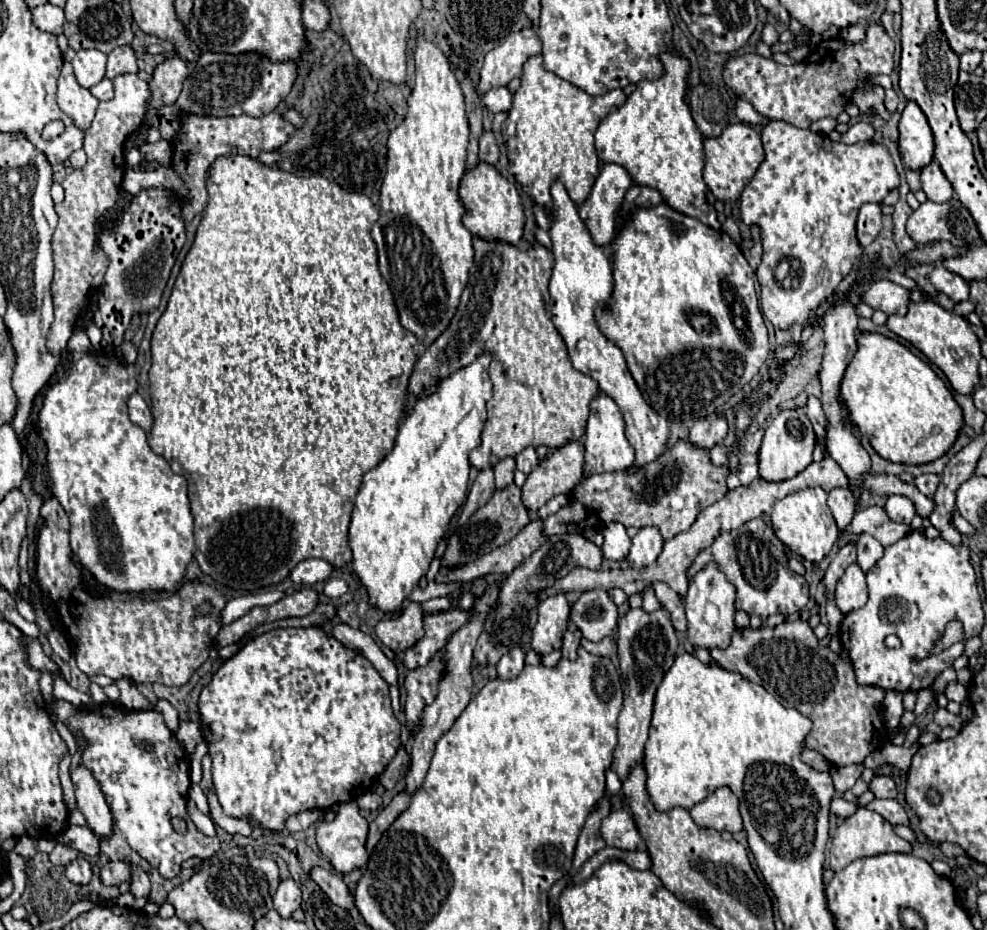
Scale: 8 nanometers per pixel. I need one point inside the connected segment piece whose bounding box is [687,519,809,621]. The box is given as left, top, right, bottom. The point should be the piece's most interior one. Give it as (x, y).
(752, 558)

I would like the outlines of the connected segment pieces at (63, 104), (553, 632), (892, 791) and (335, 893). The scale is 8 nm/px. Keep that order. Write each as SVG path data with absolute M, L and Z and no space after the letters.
M71 63L63 65L61 77L59 77L59 91L57 91L57 105L63 113L67 113L73 123L81 129L87 131L99 101L89 93L89 89L81 87L73 75Z
M563 593L547 597L545 601L539 603L537 607L539 617L533 627L533 635L529 643L529 647L537 655L543 657L555 649L561 649L561 639L569 623L569 611L571 611L571 605L567 603Z
M875 775L869 789L873 791L875 799L895 799L897 796L895 781L885 775Z
M315 867L311 871L311 879L325 891L325 895L335 903L339 905L343 911L351 911L355 907L355 899L353 895L349 893L347 885L343 883L343 879L337 875L337 873L331 873L327 869L321 869L321 867Z

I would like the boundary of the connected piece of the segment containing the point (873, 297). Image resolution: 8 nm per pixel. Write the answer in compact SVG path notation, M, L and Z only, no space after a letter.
M889 279L873 281L861 297L863 303L867 303L873 309L881 309L887 315L903 315L907 313L909 305L909 291Z

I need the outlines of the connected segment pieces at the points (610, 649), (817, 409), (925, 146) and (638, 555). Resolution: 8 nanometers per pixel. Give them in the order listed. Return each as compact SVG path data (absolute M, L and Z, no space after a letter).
M605 637L605 639L599 641L599 643L581 639L581 647L585 647L589 653L593 653L593 655L601 655L601 657L611 658L616 655L616 644L613 643L611 637Z
M809 397L807 399L807 405L805 405L805 411L807 411L807 417L823 445L823 425L827 425L827 421L823 421L823 409L819 405L819 397Z
M907 101L899 119L899 153L903 155L903 163L917 171L933 159L933 133L915 101Z
M651 527L639 529L639 533L633 537L631 551L627 555L629 567L643 569L643 567L651 565L659 557L661 549L663 549L663 539L659 537L657 529L651 529Z

